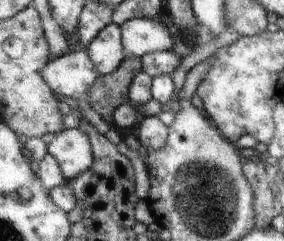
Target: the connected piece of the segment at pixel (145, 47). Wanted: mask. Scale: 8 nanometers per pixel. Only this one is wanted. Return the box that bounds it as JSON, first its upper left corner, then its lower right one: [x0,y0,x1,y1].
[122,18,175,58]

